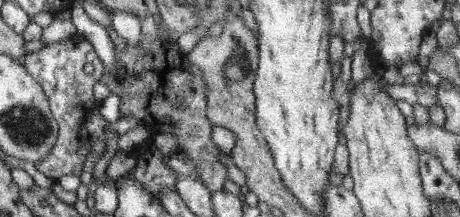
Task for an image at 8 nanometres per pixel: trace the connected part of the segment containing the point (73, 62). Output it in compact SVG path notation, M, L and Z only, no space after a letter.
M75 39L48 43L23 57L22 65L42 85L49 98L50 107L58 123L58 139L54 147L43 160L35 162L35 169L53 179L56 183L63 175L81 175L85 157L91 155L93 145L104 135L109 122L99 113L101 100L95 99L95 83L103 75L103 62L94 47L84 39L75 43Z

